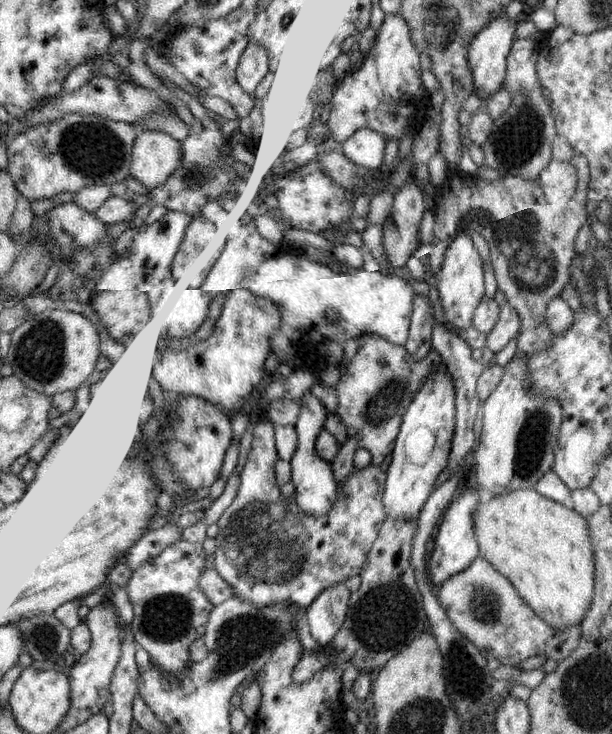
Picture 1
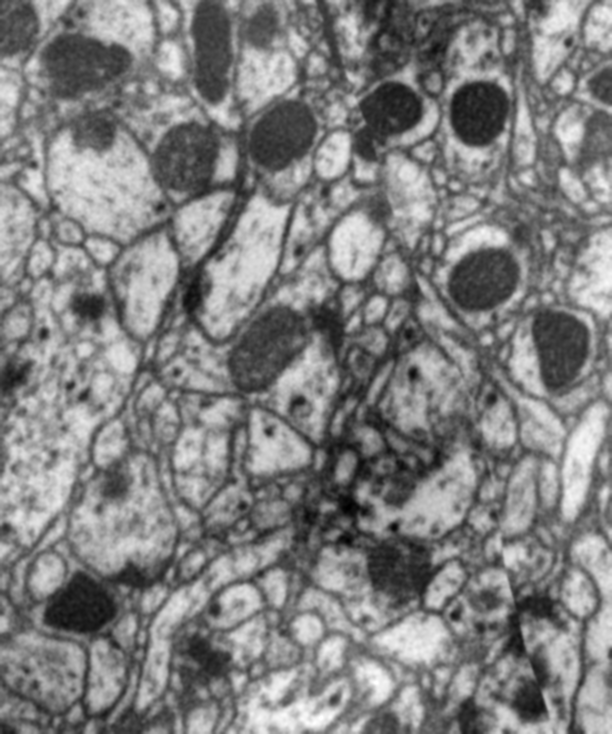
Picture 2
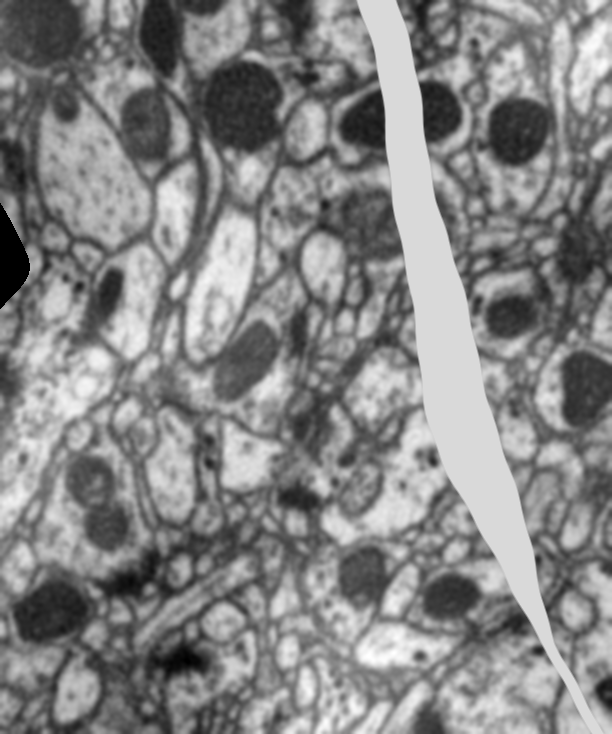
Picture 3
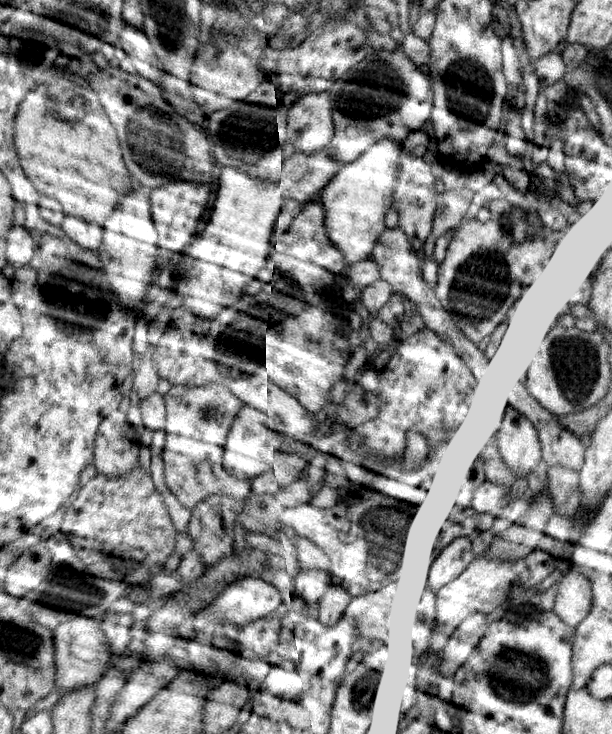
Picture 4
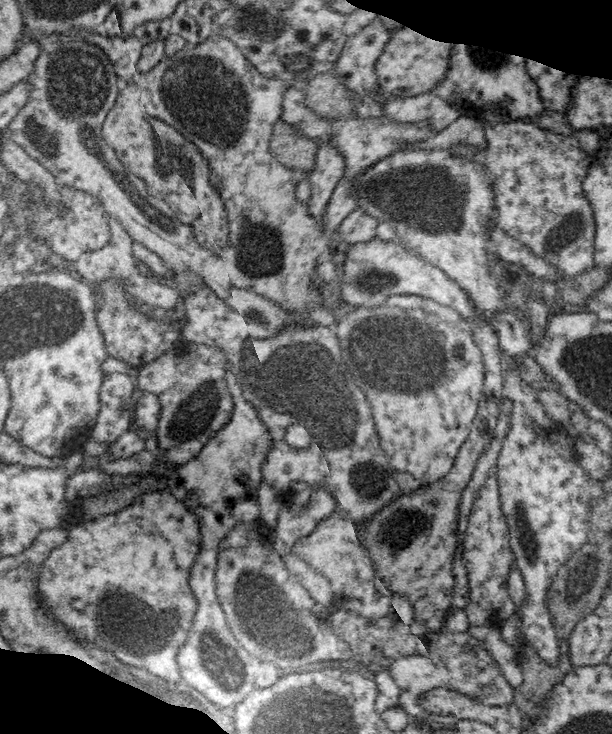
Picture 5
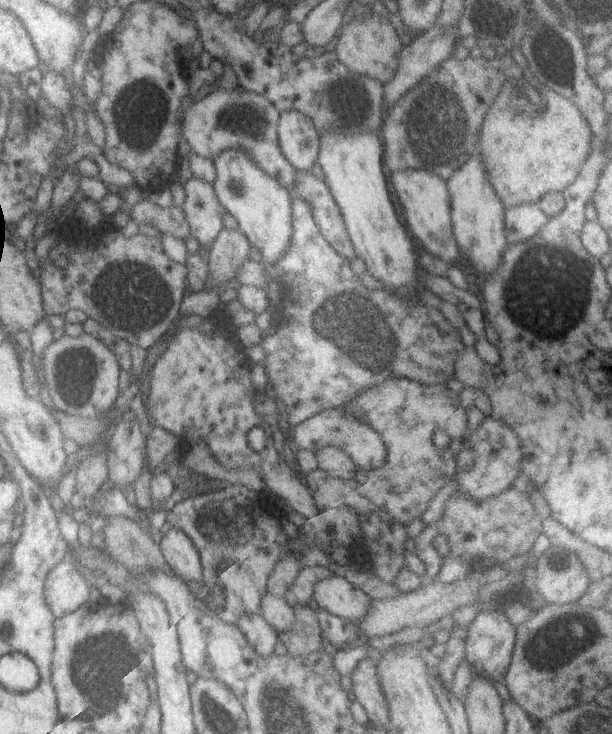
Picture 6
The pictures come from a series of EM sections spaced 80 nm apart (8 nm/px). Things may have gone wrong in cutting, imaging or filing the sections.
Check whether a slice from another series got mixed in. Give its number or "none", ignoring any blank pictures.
5

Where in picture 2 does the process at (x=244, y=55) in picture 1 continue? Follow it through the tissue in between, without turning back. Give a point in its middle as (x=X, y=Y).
(x=332, y=652)

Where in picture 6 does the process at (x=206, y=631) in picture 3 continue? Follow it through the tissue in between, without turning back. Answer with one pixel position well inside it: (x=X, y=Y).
(x=335, y=596)

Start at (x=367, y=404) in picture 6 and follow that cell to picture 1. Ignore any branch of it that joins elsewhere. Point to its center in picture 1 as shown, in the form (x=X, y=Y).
(x=460, y=286)

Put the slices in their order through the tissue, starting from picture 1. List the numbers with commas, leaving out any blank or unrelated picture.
1, 3, 2, 4, 6

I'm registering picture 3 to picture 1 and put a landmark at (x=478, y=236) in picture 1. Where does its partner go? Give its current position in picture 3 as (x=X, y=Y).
(x=145, y=523)

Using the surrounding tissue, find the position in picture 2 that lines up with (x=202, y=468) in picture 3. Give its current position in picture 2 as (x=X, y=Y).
(x=227, y=452)

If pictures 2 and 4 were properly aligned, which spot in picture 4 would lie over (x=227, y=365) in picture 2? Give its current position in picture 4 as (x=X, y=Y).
(x=210, y=359)

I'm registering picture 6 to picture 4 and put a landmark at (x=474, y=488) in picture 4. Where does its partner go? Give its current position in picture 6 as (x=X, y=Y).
(x=167, y=481)

